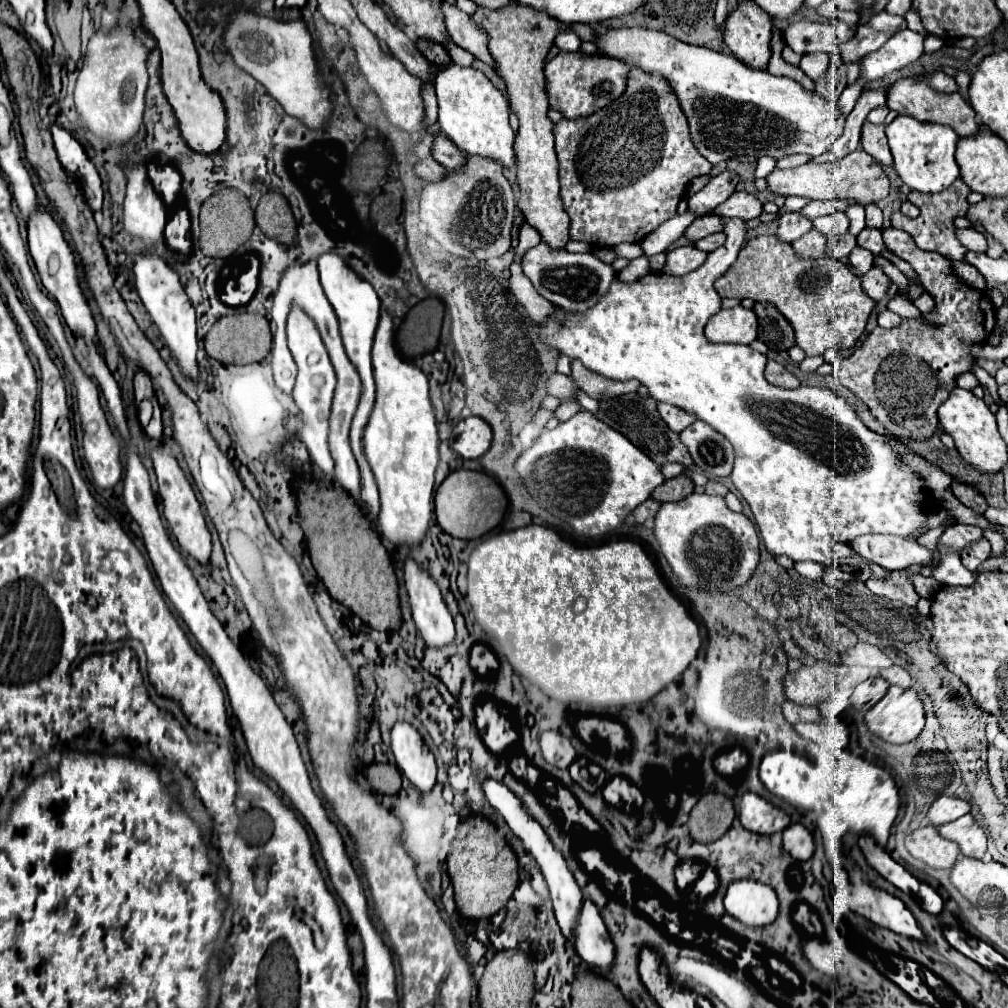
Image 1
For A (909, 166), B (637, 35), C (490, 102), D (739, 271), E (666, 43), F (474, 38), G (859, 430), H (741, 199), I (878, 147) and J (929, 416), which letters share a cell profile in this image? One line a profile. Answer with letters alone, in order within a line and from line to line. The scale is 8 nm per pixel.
A
B E
C
D
F
G
H
I
J

